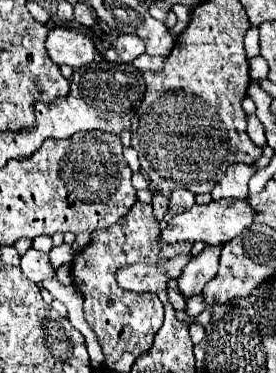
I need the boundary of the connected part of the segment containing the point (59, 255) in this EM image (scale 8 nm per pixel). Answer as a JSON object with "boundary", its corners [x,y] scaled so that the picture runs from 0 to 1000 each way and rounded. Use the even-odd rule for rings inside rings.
{"boundary":[[[228,651],[228,657],[214,657],[214,662],[192,662],[192,668],[178,673],[178,689],[185,689],[192,716],[214,721],[228,705],[243,705],[243,700],[264,694],[264,673],[257,673],[257,662],[250,662],[243,651]]]}

